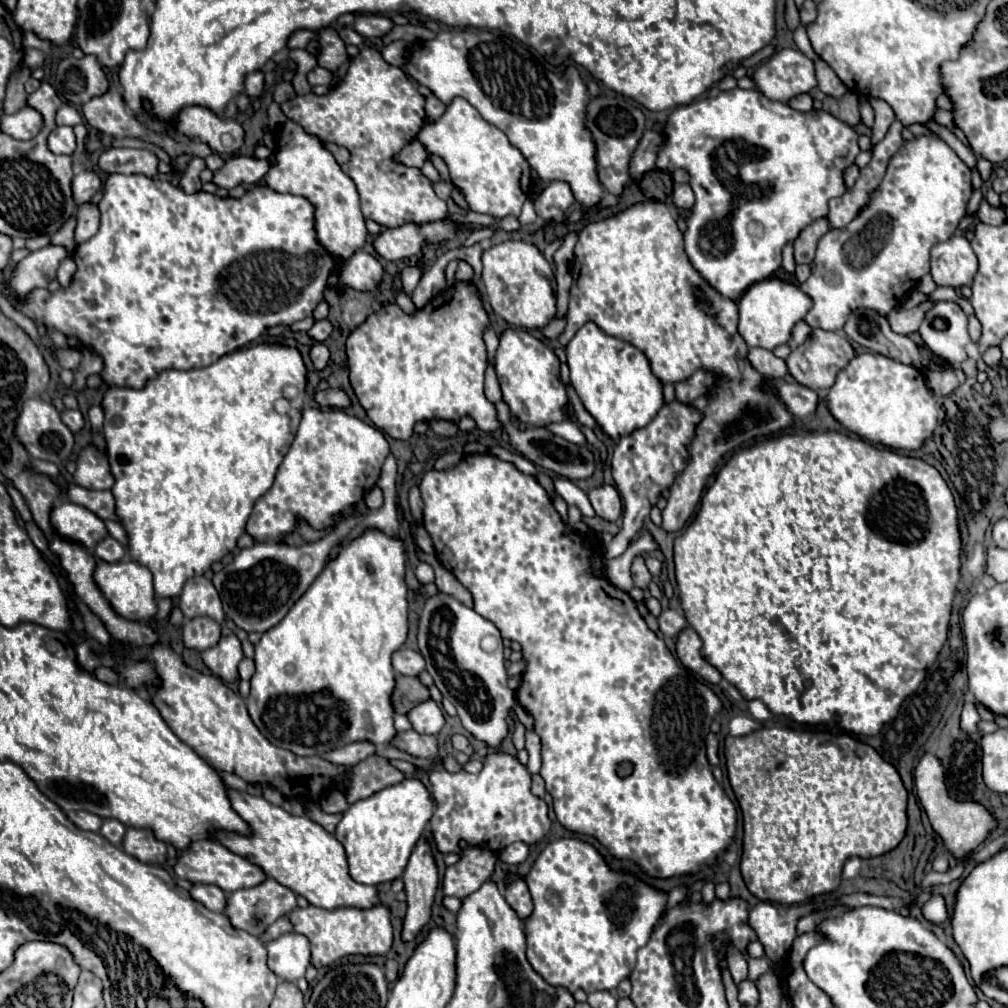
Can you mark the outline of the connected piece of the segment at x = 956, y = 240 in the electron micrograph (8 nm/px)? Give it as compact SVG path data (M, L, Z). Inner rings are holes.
M954 234L950 240L940 242L930 252L932 278L936 286L960 288L972 284L978 268L978 258L964 234Z

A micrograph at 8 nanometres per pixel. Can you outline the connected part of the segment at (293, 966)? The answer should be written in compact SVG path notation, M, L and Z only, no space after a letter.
M298 932L282 934L266 944L268 966L284 980L296 982L310 964L310 942Z

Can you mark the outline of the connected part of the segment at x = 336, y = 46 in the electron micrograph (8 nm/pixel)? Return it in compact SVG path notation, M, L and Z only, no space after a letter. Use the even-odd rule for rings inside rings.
M334 28L320 30L320 54L318 54L318 66L334 72L338 66L348 62L348 52Z

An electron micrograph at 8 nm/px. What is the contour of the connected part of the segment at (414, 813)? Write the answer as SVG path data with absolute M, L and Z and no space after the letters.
M404 780L366 800L354 802L336 826L336 840L344 846L352 880L368 886L392 882L402 876L408 856L432 818L432 800L420 780Z

